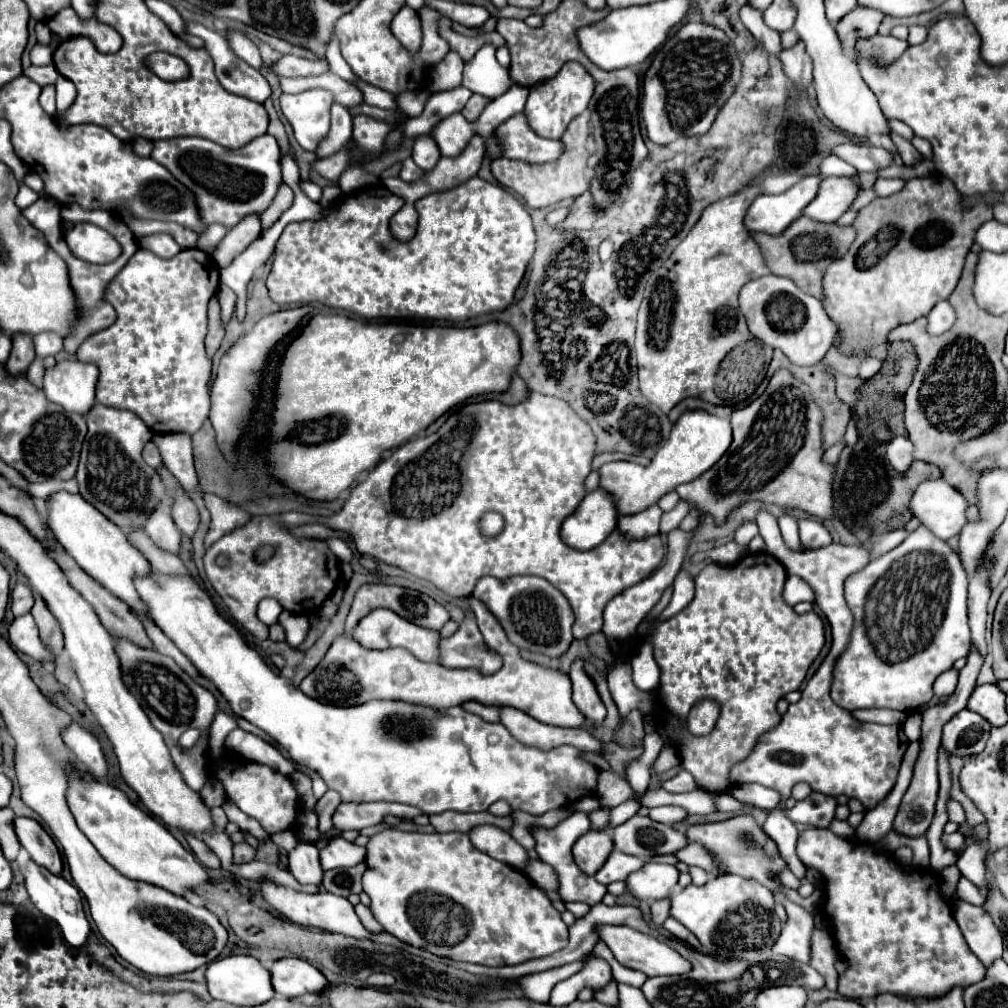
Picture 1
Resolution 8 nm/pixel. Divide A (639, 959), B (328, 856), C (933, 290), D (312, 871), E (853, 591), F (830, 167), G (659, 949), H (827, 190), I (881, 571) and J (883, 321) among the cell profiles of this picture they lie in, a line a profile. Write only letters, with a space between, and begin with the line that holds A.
A G
B
C J
D
E I
F
H

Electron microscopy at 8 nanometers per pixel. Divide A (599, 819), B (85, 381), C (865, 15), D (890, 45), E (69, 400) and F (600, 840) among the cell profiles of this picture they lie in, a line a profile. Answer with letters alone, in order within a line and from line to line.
A
B E
C
D
F

